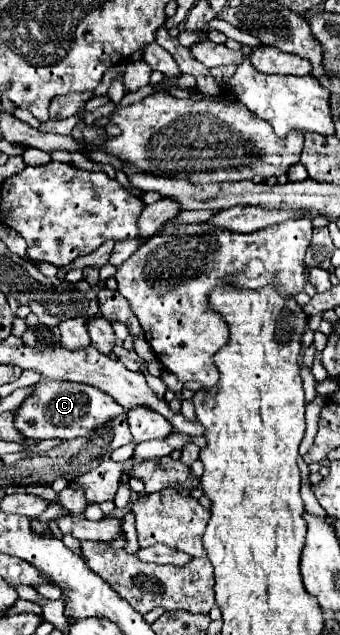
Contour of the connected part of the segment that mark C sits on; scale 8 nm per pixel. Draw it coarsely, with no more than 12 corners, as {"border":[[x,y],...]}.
{"border":[[39,380],[17,412],[33,440],[73,440],[121,416],[99,388]]}

